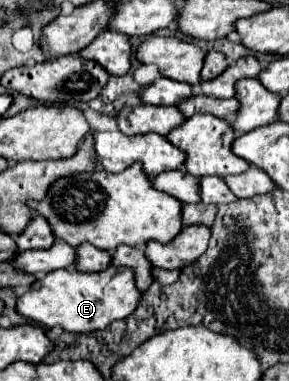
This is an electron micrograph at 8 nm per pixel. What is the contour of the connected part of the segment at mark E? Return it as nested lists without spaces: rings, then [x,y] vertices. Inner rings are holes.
[[[109,266],[103,272],[79,272],[73,268],[49,272],[17,300],[19,314],[27,316],[39,326],[61,326],[65,332],[103,330],[115,320],[125,320],[139,306],[141,292],[135,286],[135,272],[125,266]]]

